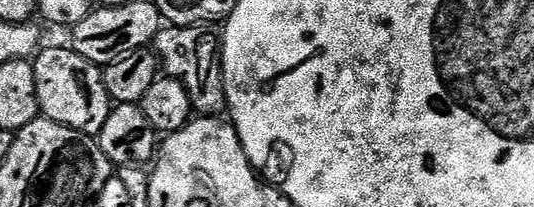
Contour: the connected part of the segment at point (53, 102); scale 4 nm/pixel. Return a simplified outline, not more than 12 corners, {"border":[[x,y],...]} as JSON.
{"border":[[69,46],[32,61],[40,115],[100,137],[102,65]]}

